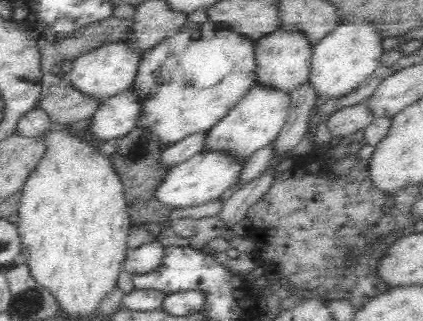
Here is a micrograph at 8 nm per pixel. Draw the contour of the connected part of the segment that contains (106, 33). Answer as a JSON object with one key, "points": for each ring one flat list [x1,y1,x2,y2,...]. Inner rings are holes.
{"points":[[110,16,81,27,66,39,56,39,54,43,48,43,44,36,40,36,37,45,41,54,41,71,43,74,50,73,54,66,62,65,66,61,73,62,76,57,88,53,89,50,128,37,130,25,132,25,132,18,119,19]]}

